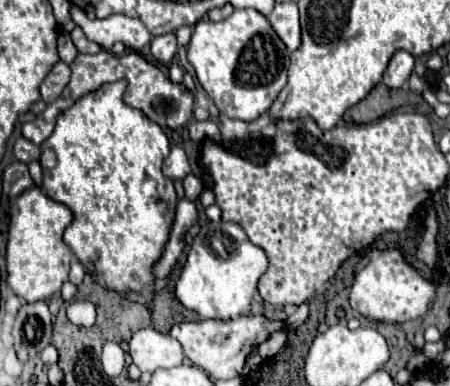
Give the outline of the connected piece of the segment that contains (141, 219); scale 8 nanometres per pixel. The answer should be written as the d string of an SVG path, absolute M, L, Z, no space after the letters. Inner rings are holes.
M124 81L102 85L60 113L54 133L42 143L42 149L52 149L58 157L50 175L44 175L42 189L50 199L72 209L74 221L64 231L64 241L92 275L112 291L154 293L156 277L152 275L152 267L168 243L178 201L172 179L160 169L162 161L170 153L170 143L160 125L148 121L142 111L124 105L124 89Z

